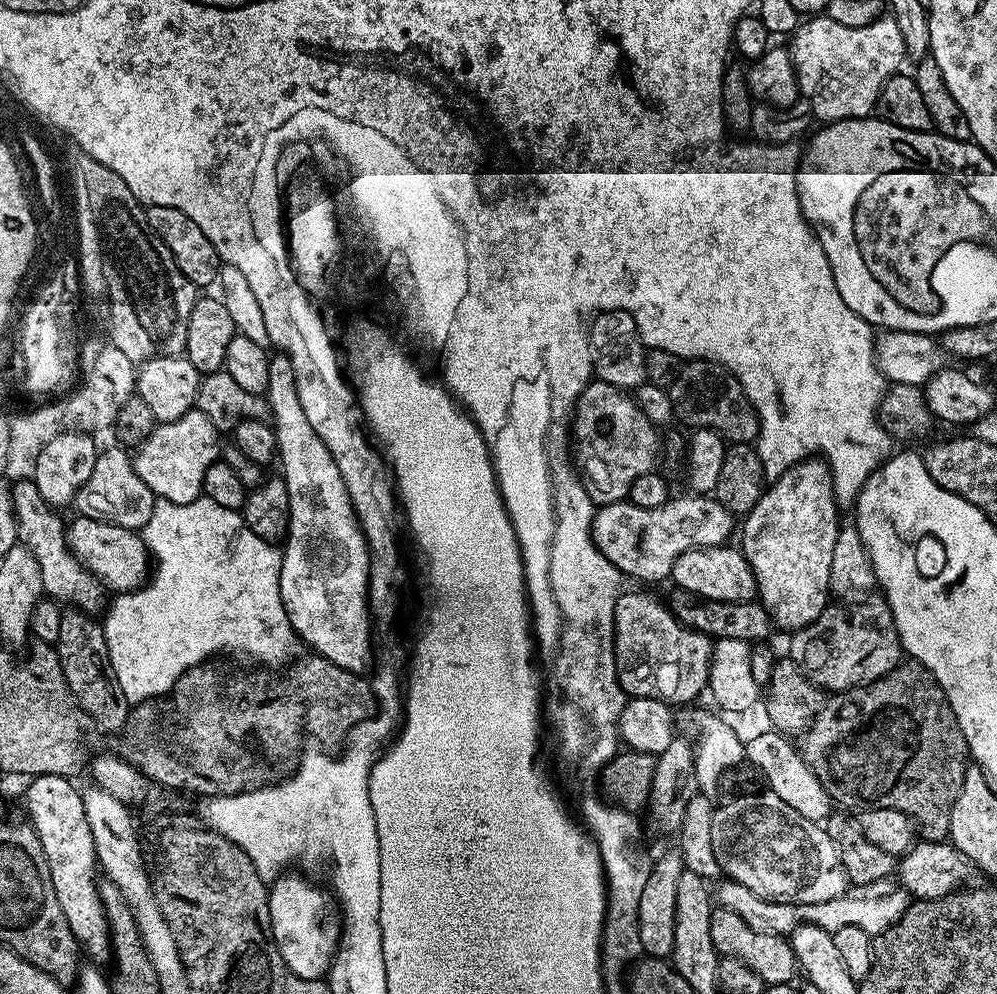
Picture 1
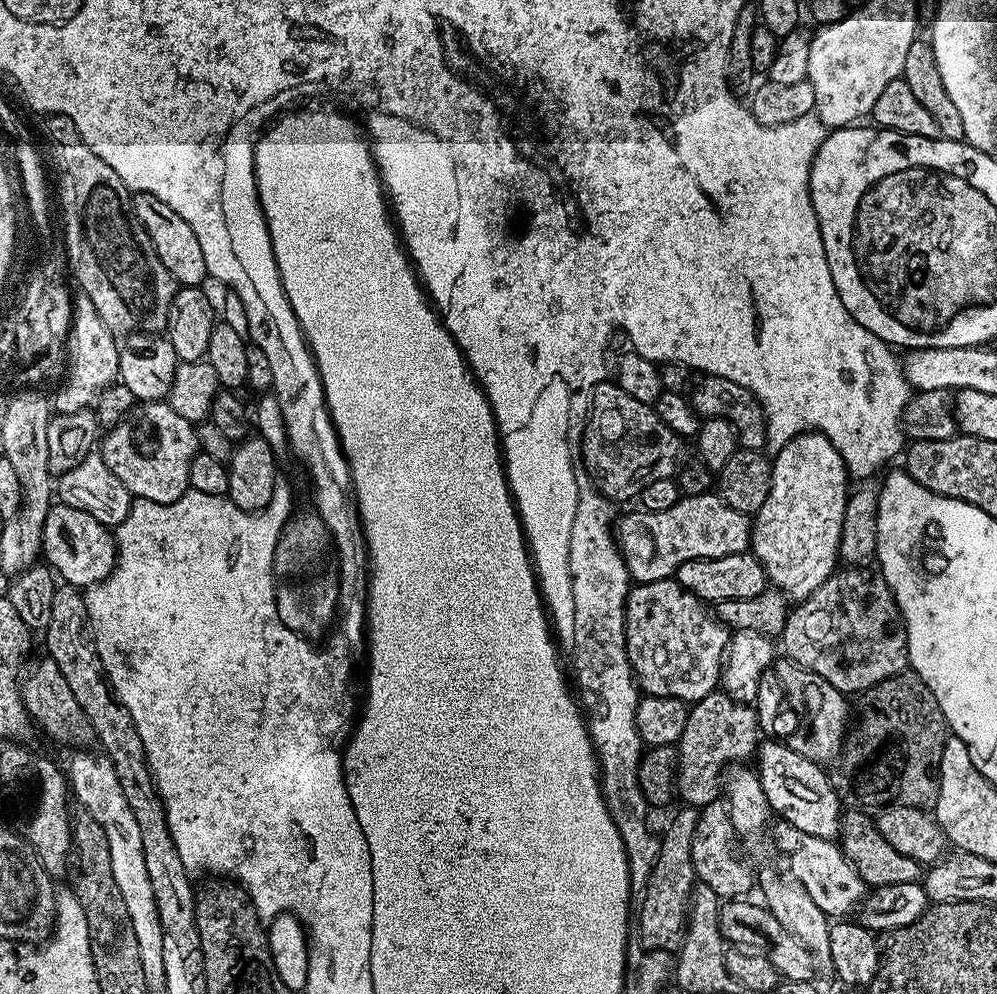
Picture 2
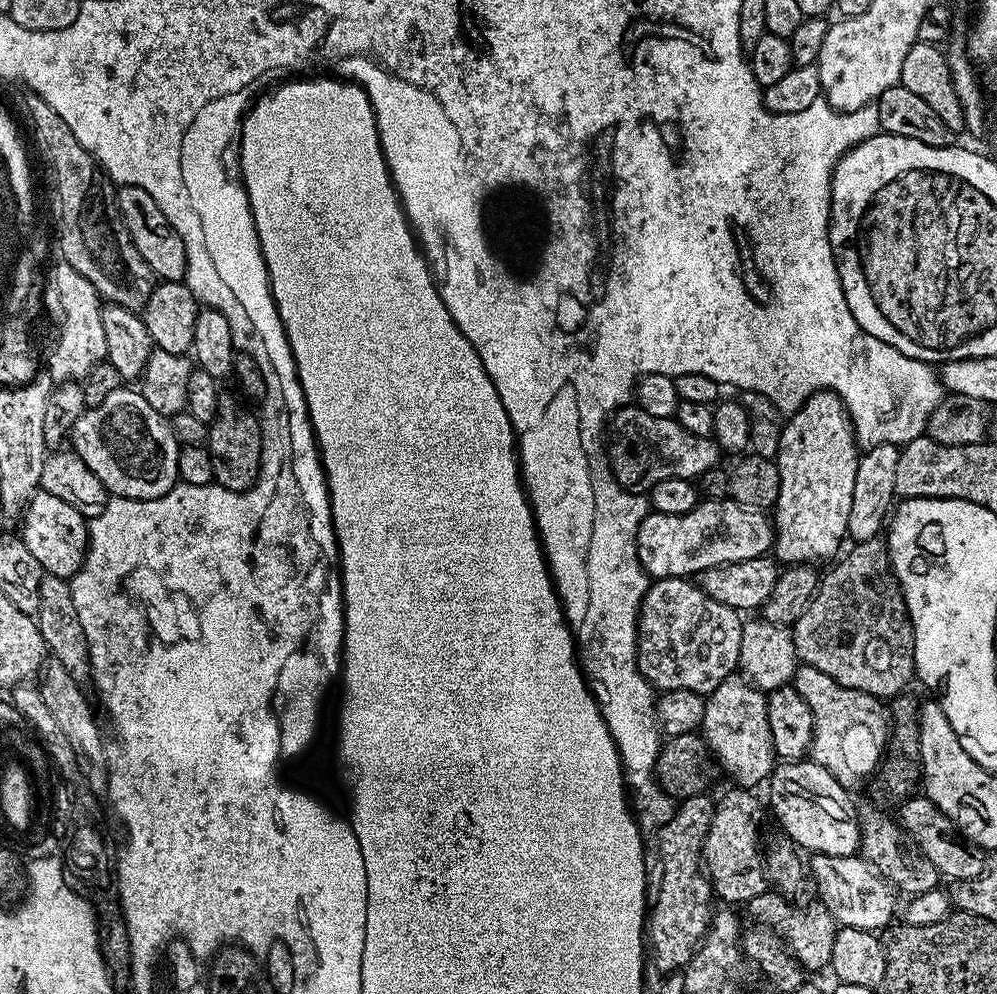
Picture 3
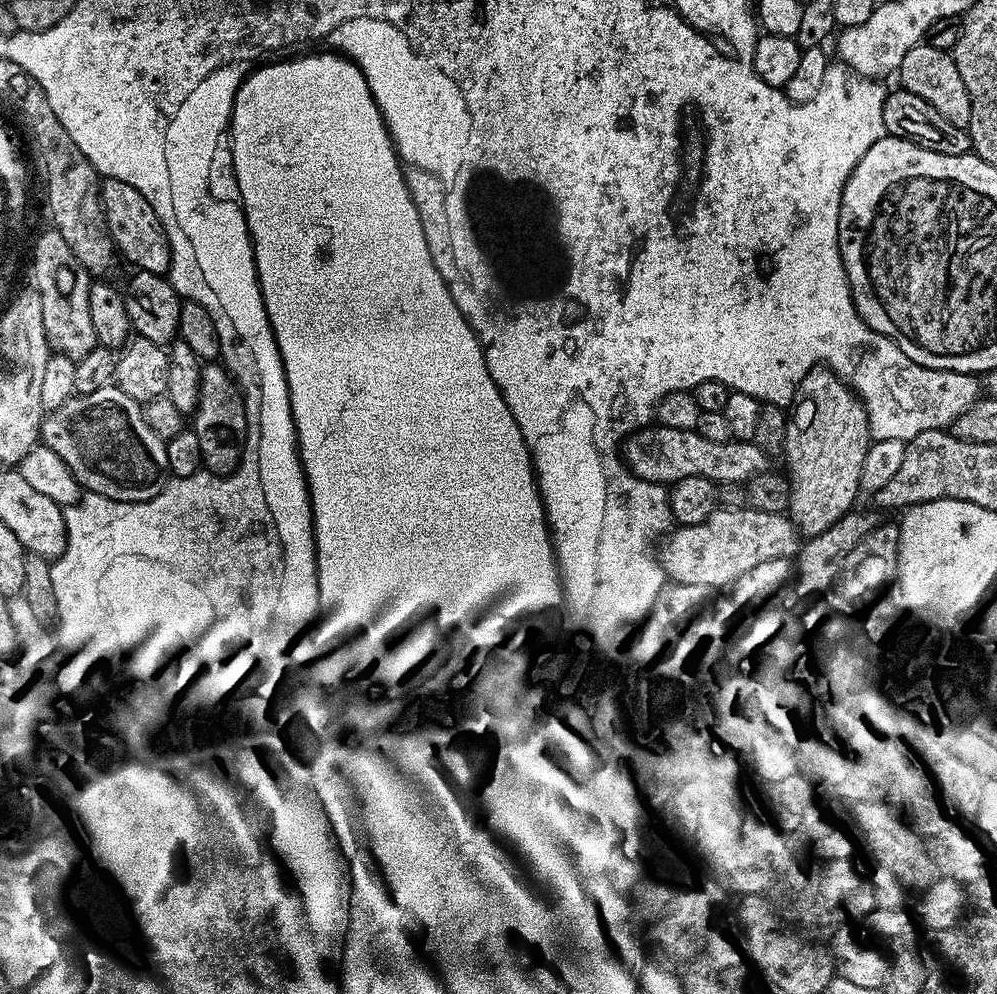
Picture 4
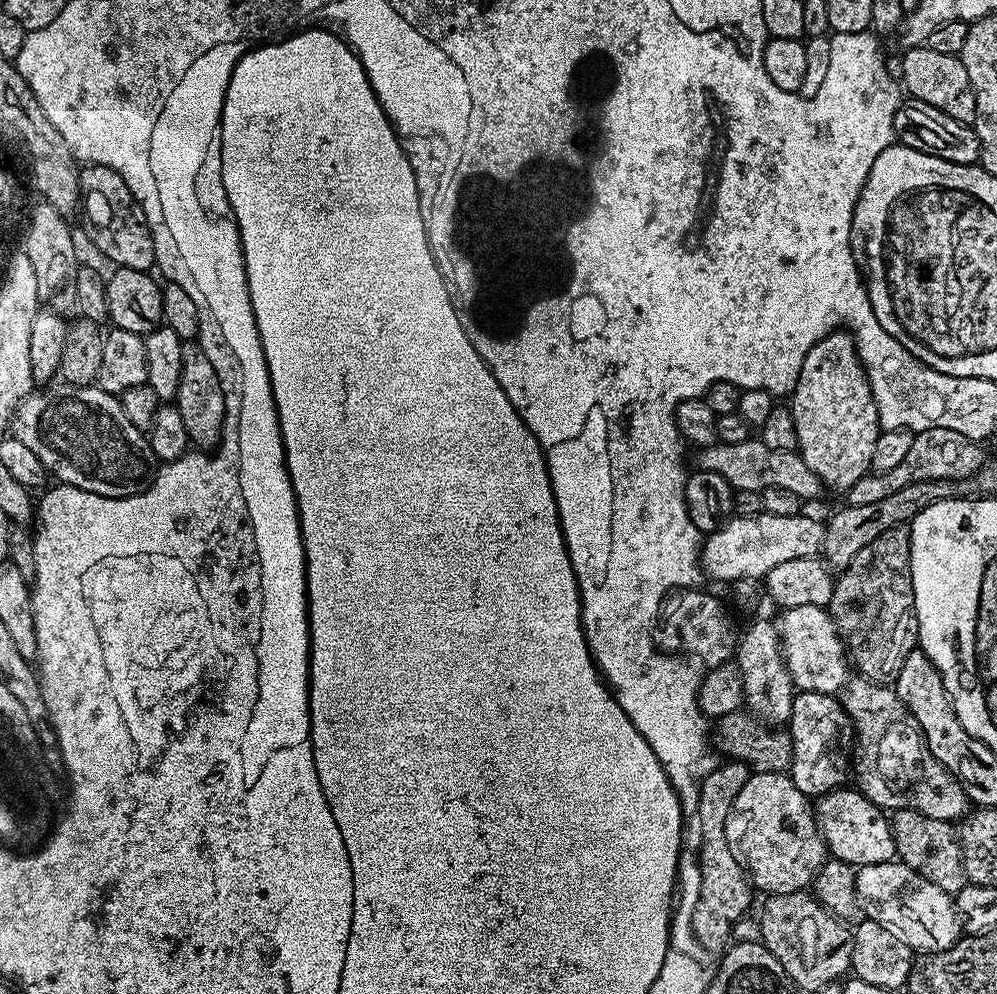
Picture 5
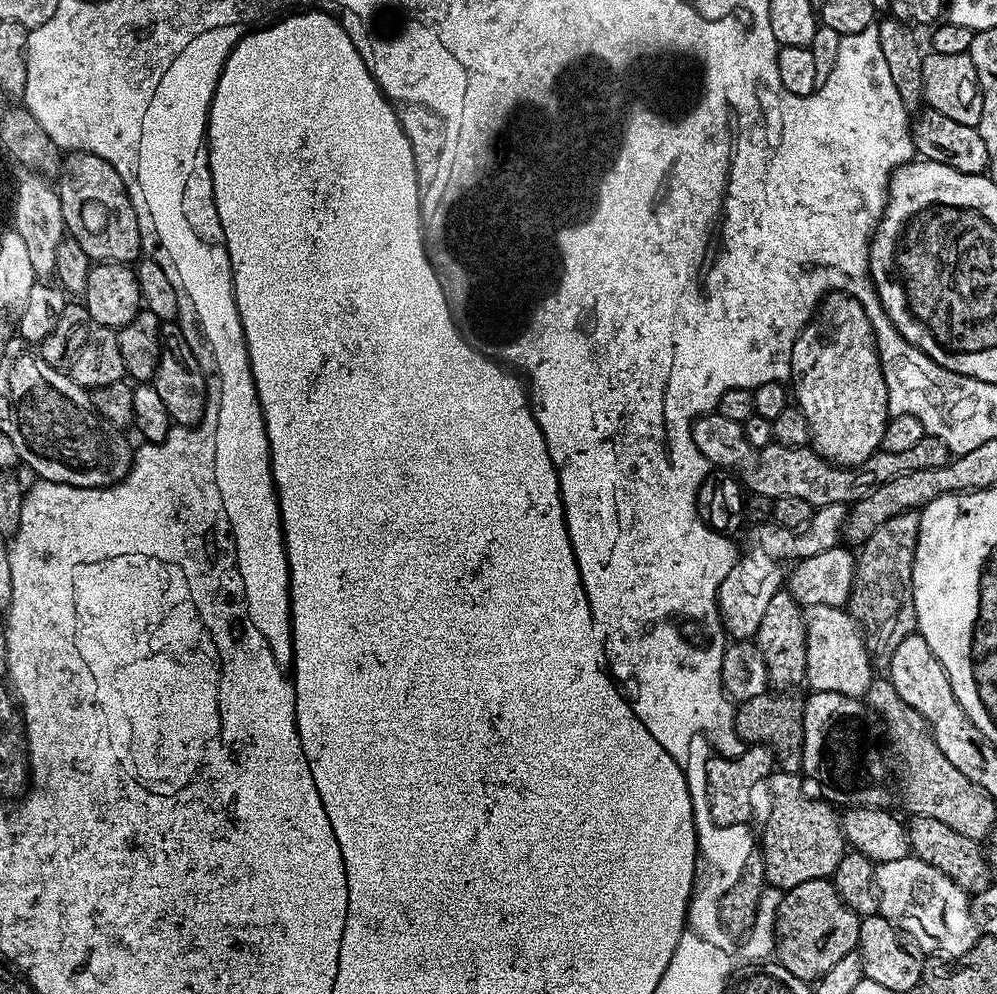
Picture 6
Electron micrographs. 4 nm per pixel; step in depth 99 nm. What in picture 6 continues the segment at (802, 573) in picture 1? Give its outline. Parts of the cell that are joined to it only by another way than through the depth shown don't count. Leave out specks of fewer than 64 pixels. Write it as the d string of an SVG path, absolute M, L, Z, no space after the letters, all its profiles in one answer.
M829 292L828 295L821 300L816 308L815 315L809 320L808 325L801 330L798 334L798 338L794 342L790 388L794 393L795 407L800 408L802 414L806 414L811 447L822 459L830 460L833 464L842 468L852 468L855 464L866 462L866 458L870 458L875 452L881 451L880 443L882 442L882 434L886 430L890 419L888 395L886 394L886 378L882 374L880 355L876 349L876 339L874 338L874 330L870 326L870 318L866 314L866 310L855 298L848 296L845 292Z

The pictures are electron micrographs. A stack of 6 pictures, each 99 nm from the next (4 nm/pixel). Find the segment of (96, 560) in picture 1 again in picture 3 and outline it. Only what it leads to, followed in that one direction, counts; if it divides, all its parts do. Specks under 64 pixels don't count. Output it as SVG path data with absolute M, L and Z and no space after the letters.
M37 490L22 513L20 526L18 529L20 539L24 541L26 550L30 550L34 558L38 558L45 573L71 581L72 575L80 567L81 569L85 567L84 556L89 555L88 520L78 510L74 510L70 502L62 502L62 498L54 498L54 494Z

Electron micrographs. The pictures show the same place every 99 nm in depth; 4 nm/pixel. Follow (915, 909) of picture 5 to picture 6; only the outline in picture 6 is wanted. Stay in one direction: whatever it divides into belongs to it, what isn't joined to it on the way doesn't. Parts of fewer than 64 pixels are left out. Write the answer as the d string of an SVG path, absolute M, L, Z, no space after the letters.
M906 855L894 862L876 864L876 892L880 896L879 915L887 918L891 924L898 926L926 954L939 954L944 958L955 958L966 954L976 945L978 929L972 917L972 901L969 893L959 888L942 870L922 862L914 855Z

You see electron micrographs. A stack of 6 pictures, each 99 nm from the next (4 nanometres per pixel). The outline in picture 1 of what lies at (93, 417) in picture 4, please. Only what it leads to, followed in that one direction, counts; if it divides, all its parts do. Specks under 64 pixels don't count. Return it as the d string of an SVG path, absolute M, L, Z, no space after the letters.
M191 410L182 414L177 421L157 423L156 427L140 441L135 449L132 464L138 470L138 478L142 478L142 482L146 482L146 486L150 486L150 490L155 496L169 499L174 503L194 502L202 496L206 470L216 460L221 459L220 436L222 436L221 429L216 428L214 422L210 422L210 418L206 418L206 414L202 414L198 410Z

